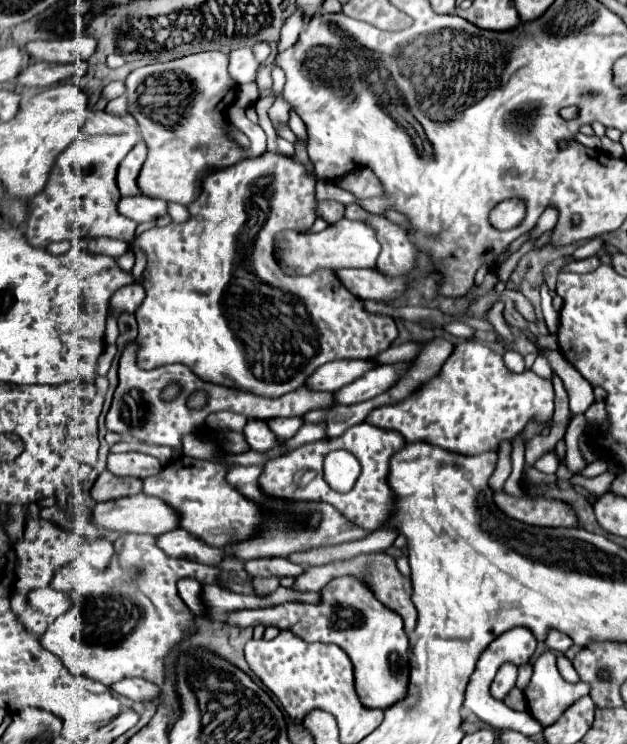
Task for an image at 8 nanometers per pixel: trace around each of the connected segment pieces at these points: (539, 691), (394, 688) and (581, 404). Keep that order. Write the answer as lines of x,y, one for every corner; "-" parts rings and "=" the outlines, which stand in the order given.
548,650
534,662
534,674
524,694
528,712
542,726
550,726
562,716
568,706
588,696
590,688
584,682
566,682
556,668
556,654
=
340,576
332,578
326,584
326,590
322,590
322,598
318,604
306,604
306,602
284,602
280,606
265,609
246,609
236,611
229,615
226,623
236,626
248,627
262,624
262,626
276,626
280,630
290,630
296,636
300,636
306,642
332,642
338,644
344,652
350,654
356,674
356,692
360,700
364,700
364,706
382,708
386,710
392,702
398,702
404,698
404,690
408,688
408,636
402,628
402,618
388,610
376,596
372,596
372,590
356,578
356,576
=
546,350
544,356
548,358
552,370
562,378
564,388
568,392
570,398
570,412
572,414
584,414
590,404
594,402
594,394
592,394
592,386
588,380
582,378
582,374
570,364
566,362
566,358
562,356
562,352
554,352
554,350

